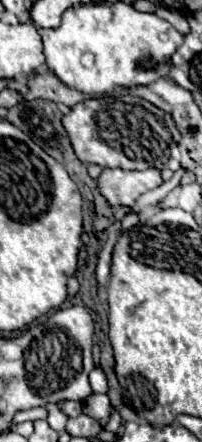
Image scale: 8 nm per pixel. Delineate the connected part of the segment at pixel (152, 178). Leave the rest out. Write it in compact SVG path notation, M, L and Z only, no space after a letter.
M105 168L97 178L97 188L107 204L131 206L141 194L161 186L161 170L147 168L141 172L127 172L121 168Z

